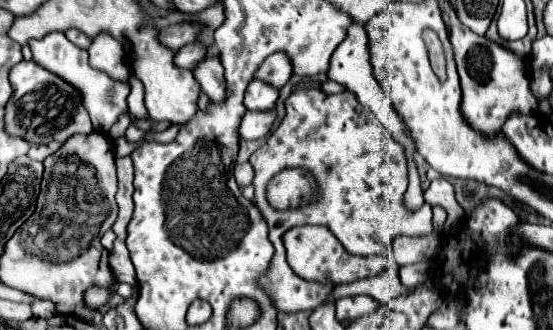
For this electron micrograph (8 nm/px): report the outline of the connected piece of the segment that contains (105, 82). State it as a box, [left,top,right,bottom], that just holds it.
[29,32,129,132]

